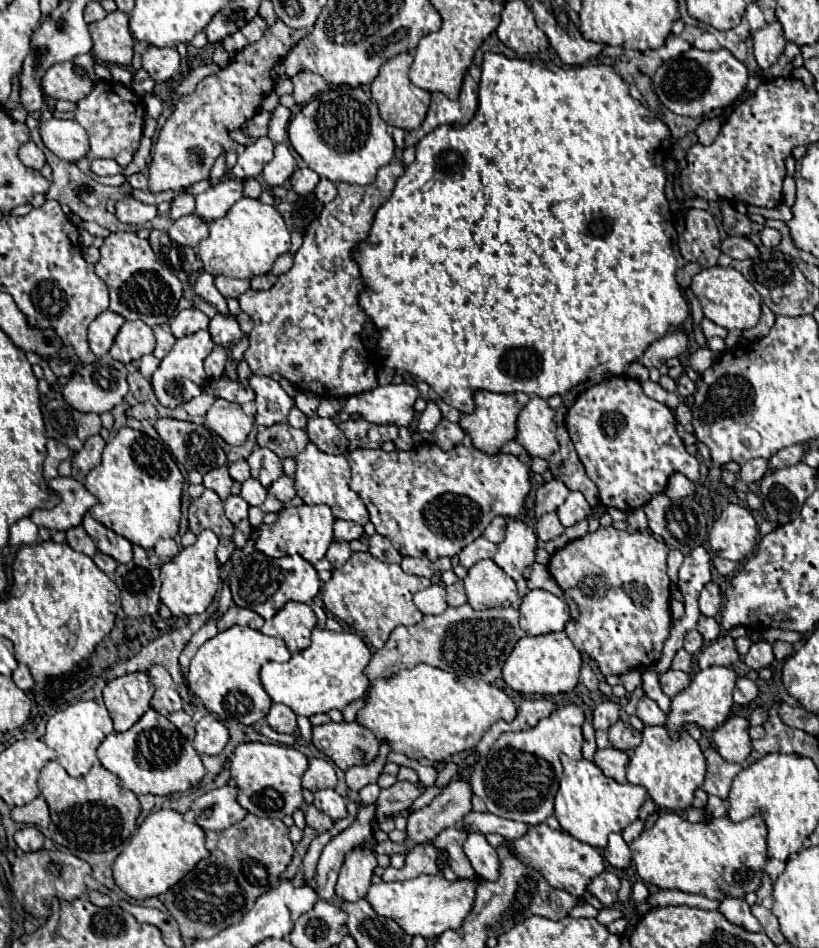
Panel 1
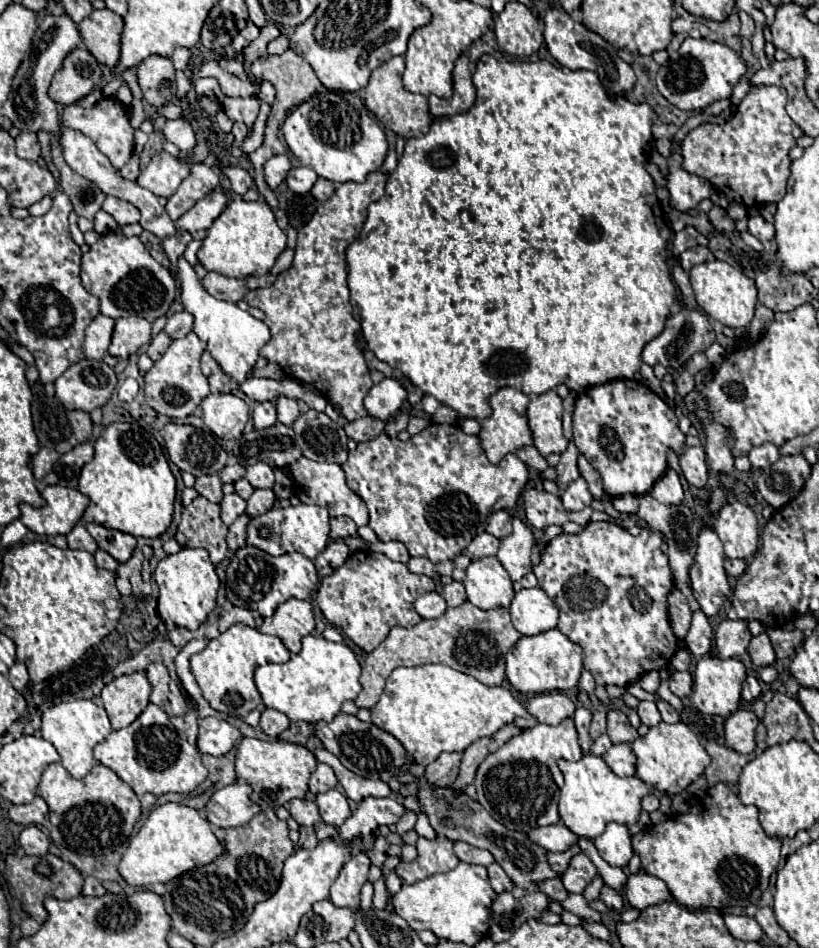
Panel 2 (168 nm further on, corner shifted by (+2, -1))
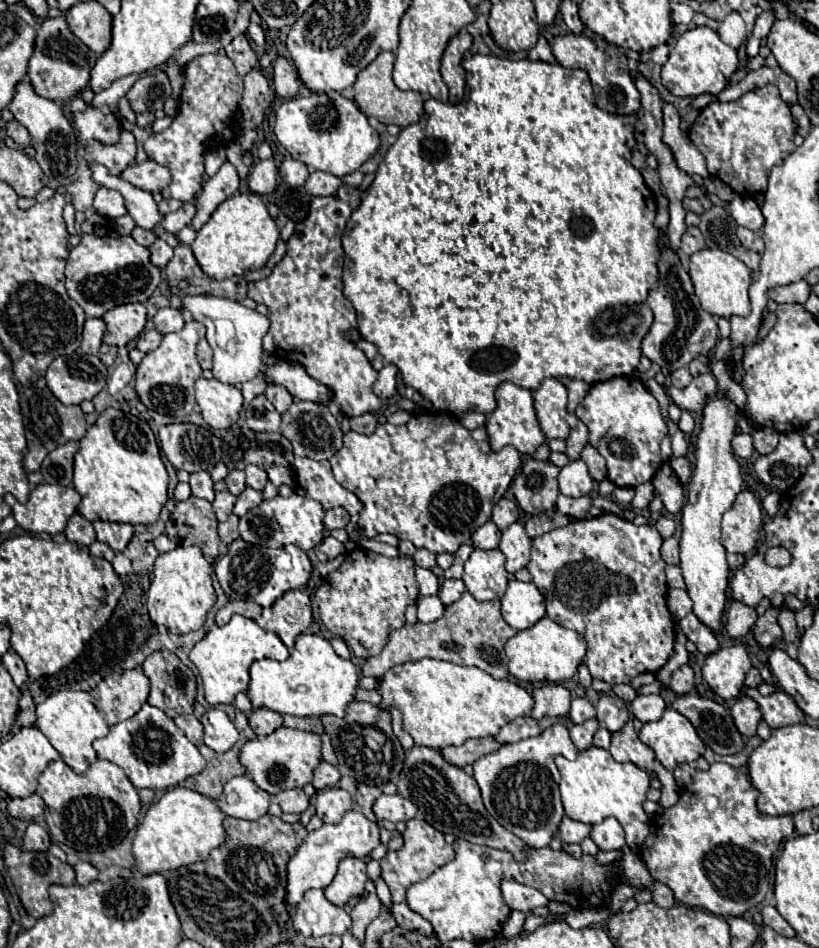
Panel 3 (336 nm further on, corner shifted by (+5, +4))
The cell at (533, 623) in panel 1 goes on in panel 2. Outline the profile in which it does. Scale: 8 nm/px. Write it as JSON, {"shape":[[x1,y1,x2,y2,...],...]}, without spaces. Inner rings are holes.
{"shape":[[522,588,510,604,514,628,524,636,534,636,556,628,558,608,542,588]]}

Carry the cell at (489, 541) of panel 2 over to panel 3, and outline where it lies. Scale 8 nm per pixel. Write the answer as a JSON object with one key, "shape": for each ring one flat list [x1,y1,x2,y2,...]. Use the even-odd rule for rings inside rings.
{"shape":[[487,521,483,527,479,527,473,533,473,547,475,549,495,549,501,539,501,531,495,527,495,523]]}

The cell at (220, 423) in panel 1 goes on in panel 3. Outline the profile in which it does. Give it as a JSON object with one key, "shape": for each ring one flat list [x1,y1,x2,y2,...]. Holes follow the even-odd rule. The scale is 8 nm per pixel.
{"shape":[[201,377,195,383,195,399,205,423,213,429,229,429,239,419,243,407,241,391,217,379]]}

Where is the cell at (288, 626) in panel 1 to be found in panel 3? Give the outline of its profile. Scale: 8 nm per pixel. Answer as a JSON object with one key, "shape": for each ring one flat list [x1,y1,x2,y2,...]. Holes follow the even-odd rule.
{"shape":[[305,589,287,591,257,619,263,629,277,633,289,649,295,637,311,627,311,621,311,599]]}

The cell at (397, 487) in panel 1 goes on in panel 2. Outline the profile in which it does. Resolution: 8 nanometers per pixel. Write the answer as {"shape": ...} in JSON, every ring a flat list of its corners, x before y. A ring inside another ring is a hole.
{"shape":[[432,422,428,428,424,428,420,434,412,436,412,438,406,440,406,442,400,442,398,438,390,438,388,434,382,434,382,436,378,436,378,438,374,438,374,440,368,440,368,442,360,442,360,444,356,446,356,450,350,452,348,460,342,464,342,470,344,470,344,474,346,474,346,482,348,482,350,490,352,490,354,494,358,494,358,496,366,502,368,512,370,512,370,522,368,522,368,526,376,532,376,536,378,536,382,542,400,540,400,542,406,544,410,556,426,556,426,558,430,558,434,564,446,562,446,560,454,560,458,554,462,554,462,550,474,540,474,536,478,536,480,532,486,530,486,520,488,520,488,516,496,510,498,500,500,500,500,508,504,508,506,504,508,504,508,508,512,508,512,506,516,504,520,492,524,490,526,482,528,482,528,468,526,468,526,464,524,464,516,454,506,454,498,464,490,464,490,460,486,458,482,446,480,446,480,440,474,440,474,436,464,434,462,428,456,426,456,424,434,424,434,422]]}

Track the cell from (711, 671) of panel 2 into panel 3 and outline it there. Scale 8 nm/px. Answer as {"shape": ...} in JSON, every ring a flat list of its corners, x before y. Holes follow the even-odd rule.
{"shape":[[733,645,707,655,701,671,709,689,723,701,731,701,739,697,745,673,749,669,751,661,745,647]]}

